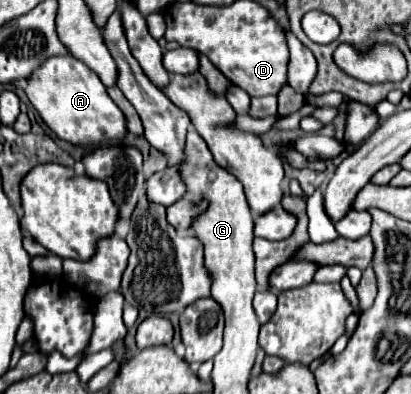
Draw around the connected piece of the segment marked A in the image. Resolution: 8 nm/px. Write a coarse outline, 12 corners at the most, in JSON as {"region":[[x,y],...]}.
{"region":[[73,55],[51,57],[25,93],[75,147],[123,141],[127,117]]}

